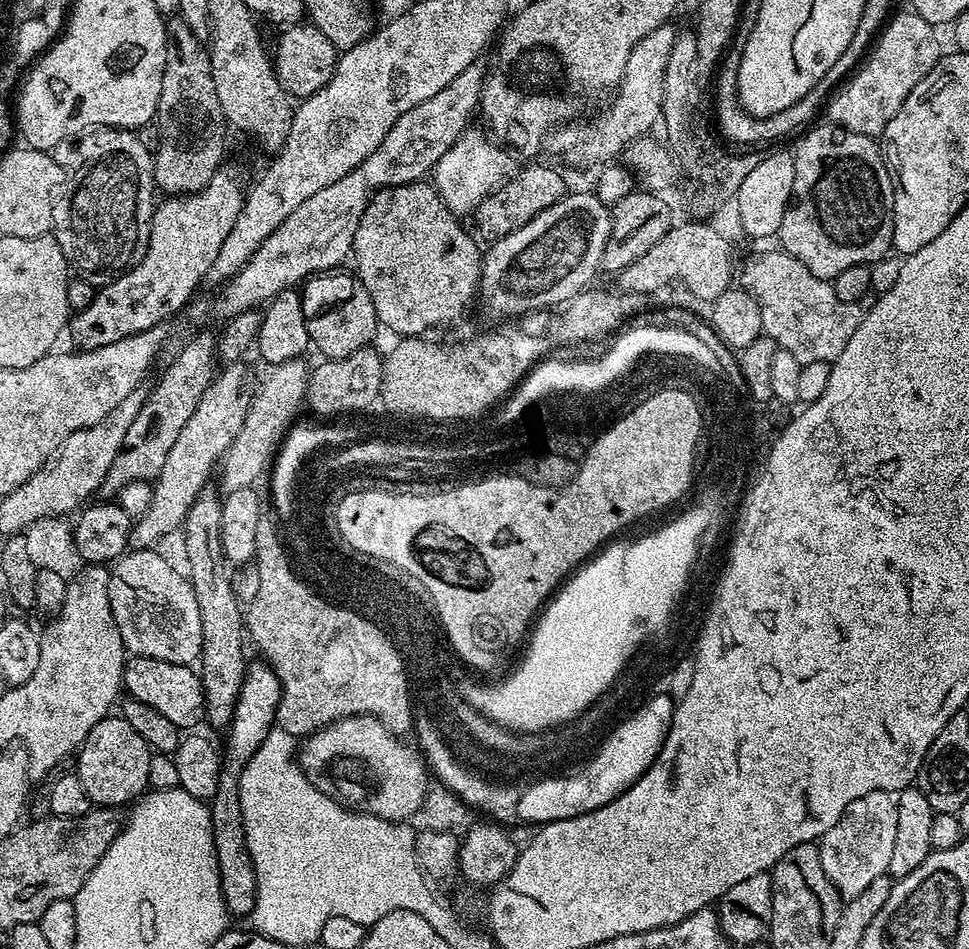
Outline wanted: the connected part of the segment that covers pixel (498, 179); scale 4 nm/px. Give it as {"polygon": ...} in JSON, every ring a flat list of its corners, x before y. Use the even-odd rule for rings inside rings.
{"polygon":[[475,126,469,127,437,162,434,169,434,187,444,199,444,205,452,212,475,213,481,202,517,171,518,163,516,164,515,158,517,159,507,147,493,142,487,131,479,132]]}

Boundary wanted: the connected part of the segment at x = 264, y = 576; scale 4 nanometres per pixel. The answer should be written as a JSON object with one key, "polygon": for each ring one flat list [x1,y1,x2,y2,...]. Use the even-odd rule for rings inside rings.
{"polygon":[[261,522,258,526,258,538,256,539,256,554,254,557,254,565,256,564,256,597,252,600,252,609,246,612,246,628,249,633,256,635,256,640,260,643,260,648,264,651,263,659,276,671,276,676,280,680,281,698,280,704,277,706,275,723,282,730,286,730,292,736,297,738,307,738,320,728,324,728,327,724,333,724,335,720,345,720,348,716,374,716,382,720,389,728,396,730,401,727,406,718,405,705,405,659,400,656,397,645,390,641,386,641,381,635,377,635,377,631,373,631,373,627,369,627,364,620,356,619,347,612,339,612,334,605,328,600,324,600,319,591,307,588,302,581,296,577,296,572,292,569,292,564,288,561,285,541,276,533,276,528,268,522]]}

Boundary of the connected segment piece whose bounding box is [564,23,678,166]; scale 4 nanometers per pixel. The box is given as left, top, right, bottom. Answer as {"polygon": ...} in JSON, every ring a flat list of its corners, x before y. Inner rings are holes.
{"polygon":[[671,23,658,26,634,46,626,62,624,77,614,92,616,108,612,108,612,116,604,116,604,120,589,119,565,138,564,156,570,163,600,166,615,161,633,140,651,133,655,124,657,127,663,106,664,71,670,52,678,41,678,35,672,27]]}

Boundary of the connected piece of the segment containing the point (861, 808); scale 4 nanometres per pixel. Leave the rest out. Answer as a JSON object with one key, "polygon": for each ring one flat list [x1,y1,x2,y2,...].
{"polygon":[[871,792,854,798,844,808,842,818,830,826,830,830,819,841,822,868,841,897,851,898,862,894,874,878,885,875,894,851,894,837,898,831,898,802,890,792]]}

